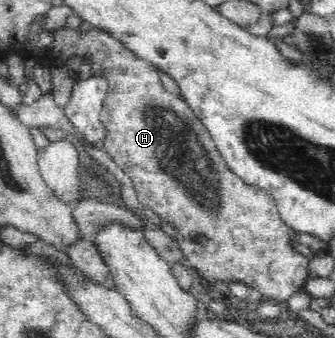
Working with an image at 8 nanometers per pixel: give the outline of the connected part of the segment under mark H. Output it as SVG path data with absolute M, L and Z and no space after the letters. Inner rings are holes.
M62 27L62 29L56 29L54 32L54 45L52 45L52 57L53 59L59 59L63 63L67 58L73 55L80 56L83 59L84 56L91 56L91 59L84 59L84 61L90 61L91 64L98 64L104 66L104 77L107 78L108 90L107 97L103 103L103 109L101 110L102 126L106 129L107 137L105 138L104 151L108 152L108 155L112 158L112 161L116 162L116 165L127 173L128 177L132 179L132 183L138 194L138 200L142 206L152 210L158 214L163 221L166 221L170 225L174 225L176 228L176 241L179 247L183 251L186 259L186 267L194 271L198 279L206 279L206 281L218 281L226 280L240 280L240 282L246 284L248 287L252 287L256 291L259 291L266 300L271 300L275 303L286 303L287 299L296 293L299 289L304 287L305 281L308 276L311 276L313 272L310 270L310 259L302 259L302 254L297 252L294 248L294 230L288 227L279 215L277 209L277 202L270 196L270 193L263 189L258 189L253 185L246 185L246 182L238 177L225 162L225 159L221 156L221 153L214 144L208 129L202 124L194 111L188 106L188 103L182 96L173 95L170 91L164 89L164 85L159 77L159 71L155 66L143 61L142 58L136 56L133 51L130 51L125 44L118 41L114 36L110 35L102 28L90 28L86 32L81 32L70 27Z

